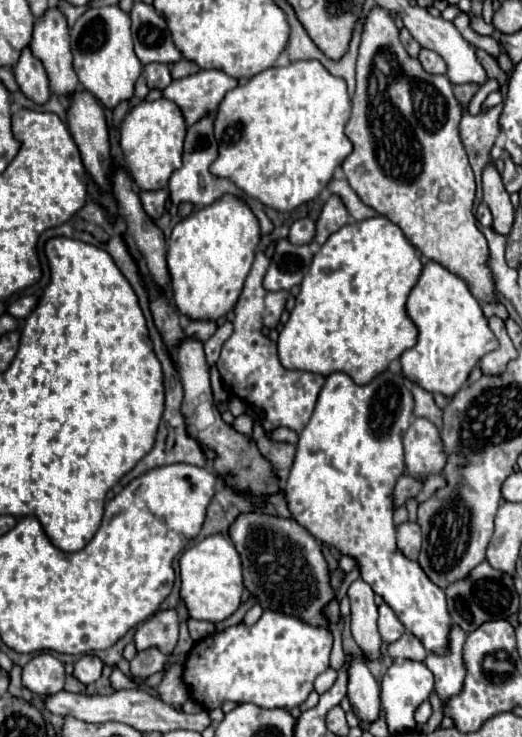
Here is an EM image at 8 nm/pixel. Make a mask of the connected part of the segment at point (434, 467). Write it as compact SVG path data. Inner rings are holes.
M418 417L410 423L404 433L404 455L406 471L414 477L426 479L430 473L442 473L446 455L442 453L440 431L424 417Z

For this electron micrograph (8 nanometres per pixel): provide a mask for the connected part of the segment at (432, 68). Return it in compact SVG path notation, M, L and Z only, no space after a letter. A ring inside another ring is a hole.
M422 49L418 55L418 61L422 63L424 71L434 73L434 75L444 75L446 73L446 63L442 61L442 57L430 49Z

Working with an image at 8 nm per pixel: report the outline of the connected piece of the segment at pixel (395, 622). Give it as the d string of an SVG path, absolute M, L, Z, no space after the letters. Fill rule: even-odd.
M382 603L378 607L380 611L380 617L378 617L378 629L380 629L380 637L386 641L386 643L394 643L402 637L404 633L404 625L400 623L400 619L396 617L396 613L386 605Z

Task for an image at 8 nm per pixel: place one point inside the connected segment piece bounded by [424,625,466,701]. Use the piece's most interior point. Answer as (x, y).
(448, 670)

